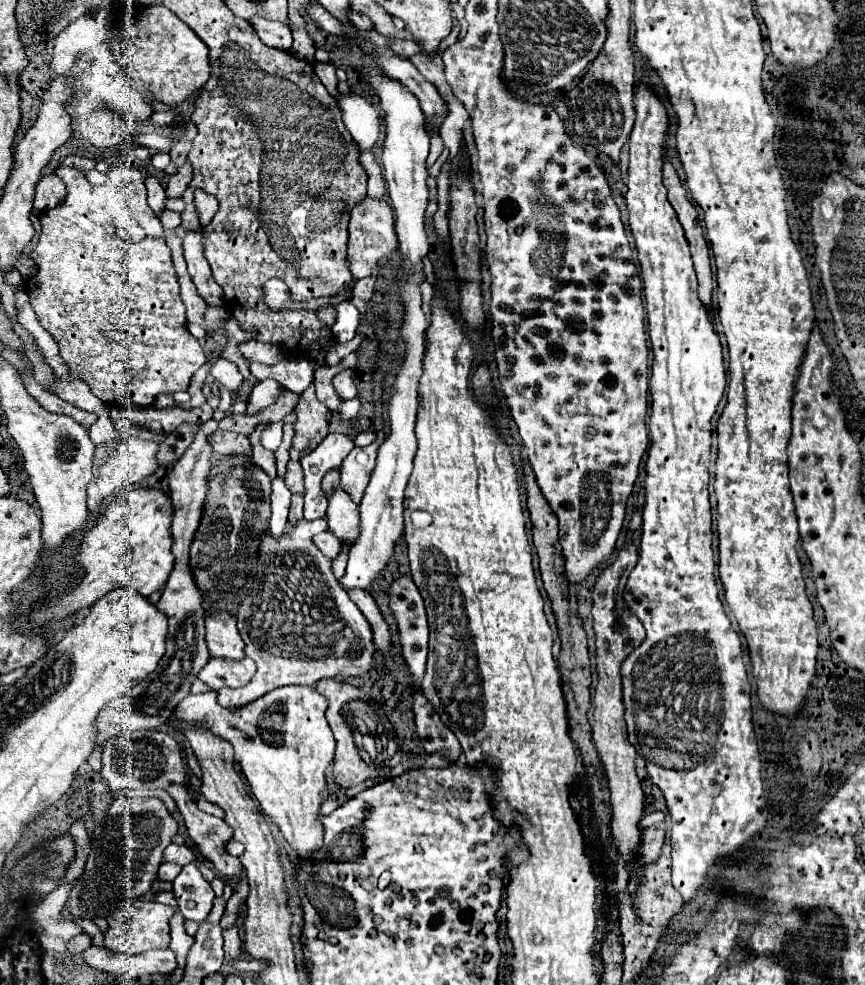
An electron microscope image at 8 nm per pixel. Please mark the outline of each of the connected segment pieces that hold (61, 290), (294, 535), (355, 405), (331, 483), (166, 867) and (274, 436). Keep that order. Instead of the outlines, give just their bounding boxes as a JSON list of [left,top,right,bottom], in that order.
[[26,165,206,407],[218,519,376,707],[338,397,362,419],[322,469,340,497],[158,863,182,881],[262,421,284,449]]

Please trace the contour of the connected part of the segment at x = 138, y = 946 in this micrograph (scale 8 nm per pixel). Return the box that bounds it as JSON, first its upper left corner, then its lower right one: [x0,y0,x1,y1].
[104,899,176,955]

